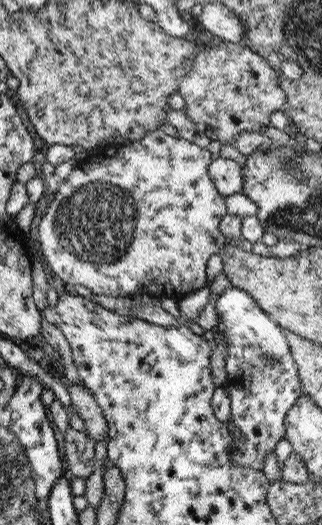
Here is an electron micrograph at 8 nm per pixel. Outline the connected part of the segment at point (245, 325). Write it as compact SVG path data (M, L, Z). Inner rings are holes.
M227 287L216 298L214 309L217 315L217 324L213 330L223 333L225 337L224 370L226 370L225 388L230 399L230 418L236 428L235 436L229 443L229 459L237 465L249 467L254 471L263 471L265 455L273 451L274 445L284 438L284 417L290 407L301 396L300 383L296 367L292 363L289 347L281 327L264 313L256 302L241 289Z

